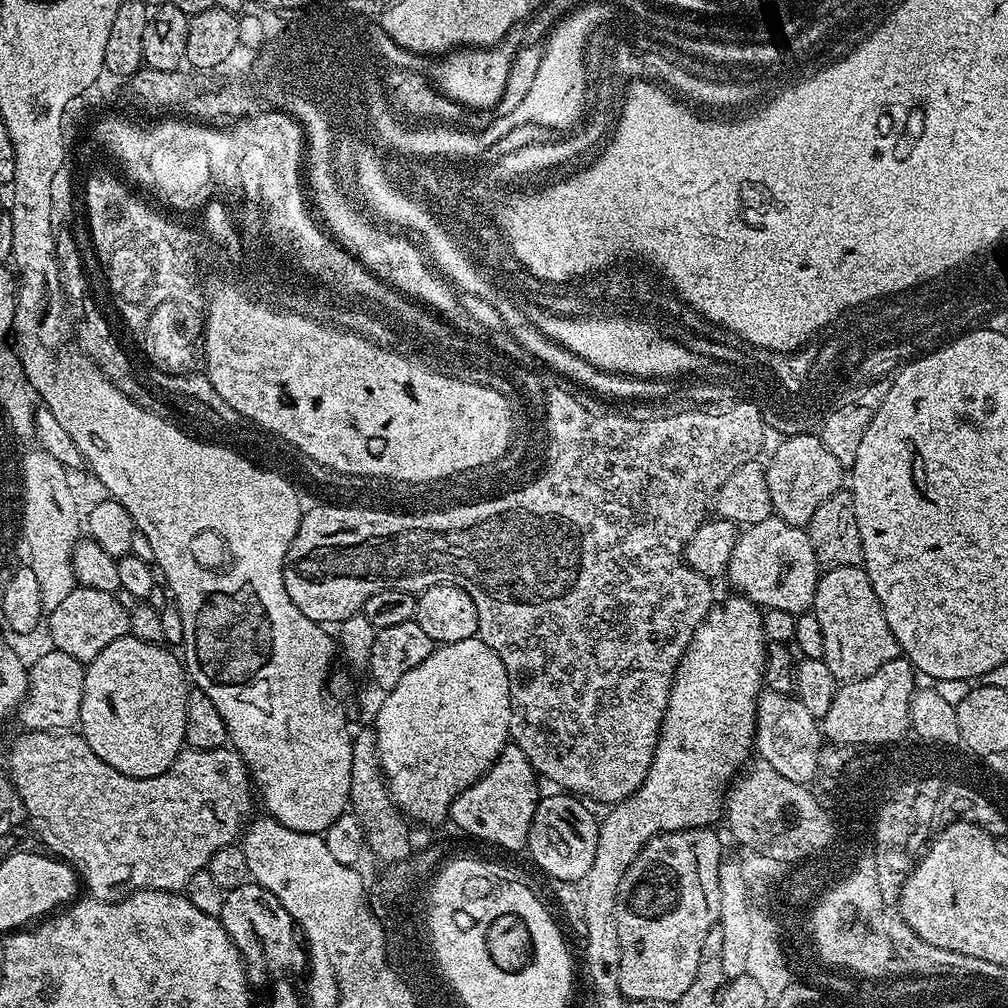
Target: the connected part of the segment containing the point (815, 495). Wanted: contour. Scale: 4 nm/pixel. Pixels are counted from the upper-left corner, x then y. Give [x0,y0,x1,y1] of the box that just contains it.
[764,434,846,529]

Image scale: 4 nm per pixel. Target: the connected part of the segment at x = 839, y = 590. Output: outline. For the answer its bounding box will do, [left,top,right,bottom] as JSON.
[812,566,901,681]

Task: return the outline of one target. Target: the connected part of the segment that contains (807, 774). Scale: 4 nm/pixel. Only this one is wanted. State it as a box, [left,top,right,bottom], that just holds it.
[754,690,822,785]

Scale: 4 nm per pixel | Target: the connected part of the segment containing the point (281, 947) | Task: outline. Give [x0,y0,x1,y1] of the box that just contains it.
[218,882,306,984]

